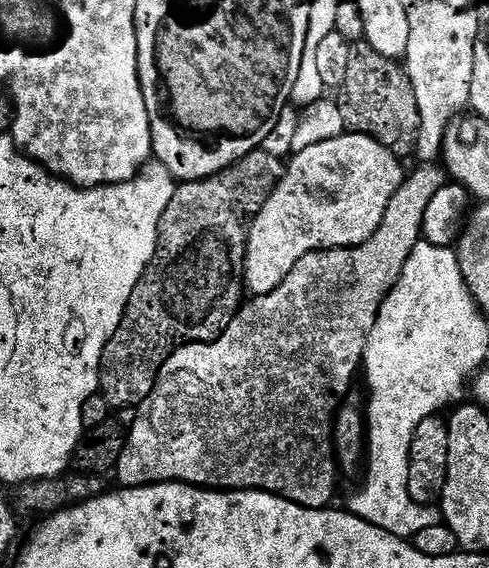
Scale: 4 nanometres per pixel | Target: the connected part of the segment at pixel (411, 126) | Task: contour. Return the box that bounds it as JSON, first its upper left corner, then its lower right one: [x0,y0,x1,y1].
[338,42,419,149]

